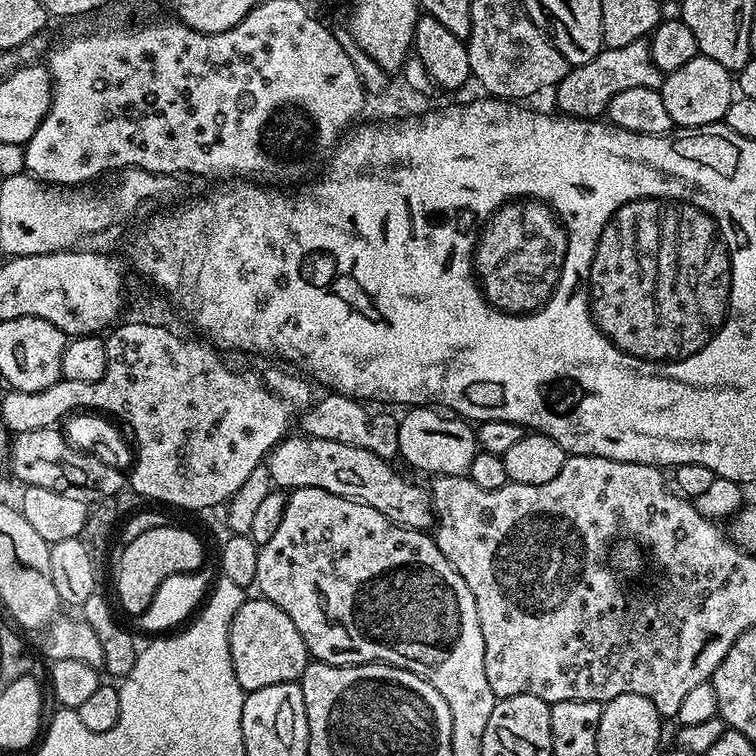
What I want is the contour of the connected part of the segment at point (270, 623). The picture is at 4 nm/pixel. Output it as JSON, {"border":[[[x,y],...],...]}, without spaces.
{"border":[[[245,599],[244,604],[238,606],[238,614],[234,614],[234,622],[230,622],[228,627],[234,674],[245,694],[266,686],[299,681],[310,662],[308,647],[302,634],[298,634],[298,626],[294,626],[294,622],[290,622],[290,618],[286,618],[286,614],[278,610],[274,602],[255,599]]]}

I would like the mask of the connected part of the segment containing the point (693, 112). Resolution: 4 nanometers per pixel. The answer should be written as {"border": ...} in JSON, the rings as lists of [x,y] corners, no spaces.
{"border":[[[695,56],[679,70],[667,73],[664,84],[658,90],[673,125],[684,130],[699,130],[721,123],[734,99],[734,76],[714,58]]]}

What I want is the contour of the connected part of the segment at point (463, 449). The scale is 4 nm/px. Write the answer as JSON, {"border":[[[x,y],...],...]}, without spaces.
{"border":[[[412,406],[405,412],[408,413],[398,420],[399,459],[404,459],[410,467],[420,472],[429,472],[432,478],[467,474],[470,462],[474,462],[478,451],[473,425],[459,415],[445,414],[432,406]]]}

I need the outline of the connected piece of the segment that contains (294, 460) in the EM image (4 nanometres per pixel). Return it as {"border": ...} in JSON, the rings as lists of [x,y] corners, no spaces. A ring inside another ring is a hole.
{"border":[[[307,434],[289,435],[280,441],[266,457],[268,476],[280,490],[317,488],[342,498],[374,506],[378,514],[386,514],[403,528],[428,530],[433,527],[432,497],[427,487],[411,484],[385,457],[353,444],[334,442]]]}

